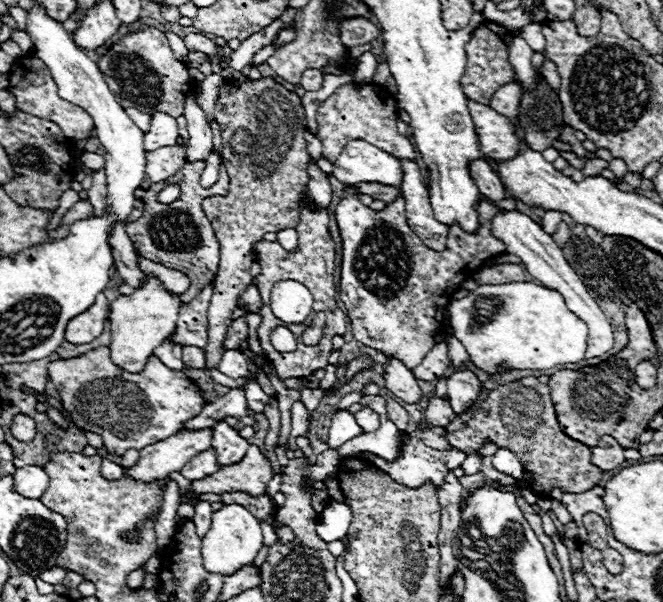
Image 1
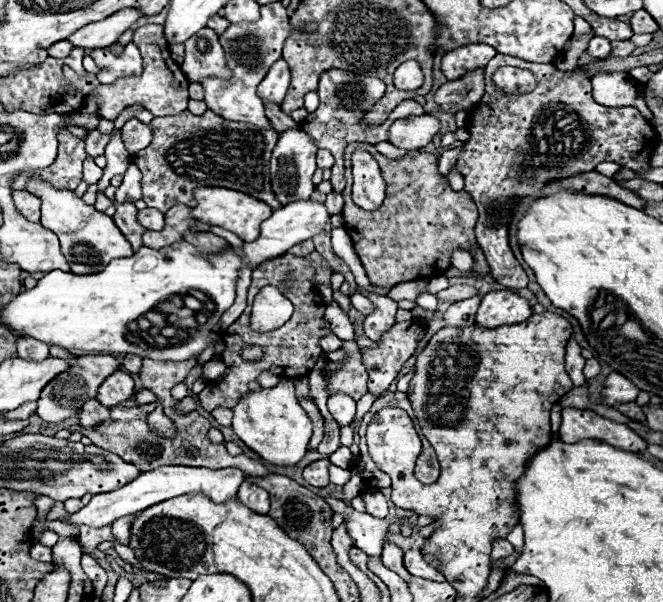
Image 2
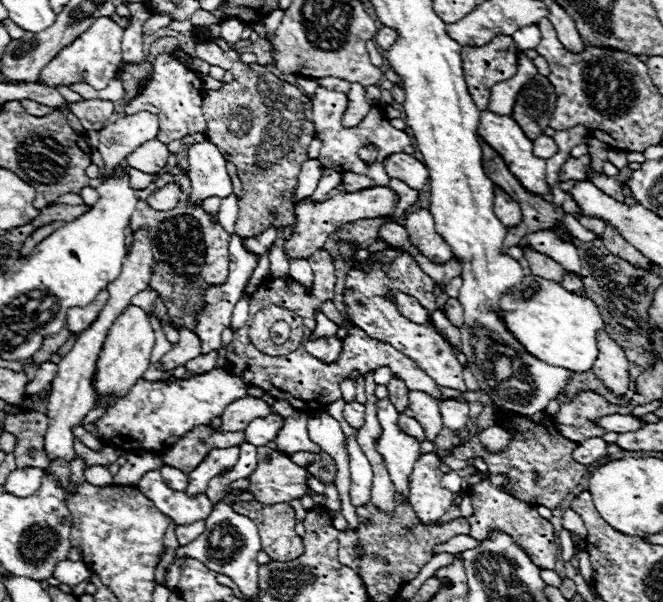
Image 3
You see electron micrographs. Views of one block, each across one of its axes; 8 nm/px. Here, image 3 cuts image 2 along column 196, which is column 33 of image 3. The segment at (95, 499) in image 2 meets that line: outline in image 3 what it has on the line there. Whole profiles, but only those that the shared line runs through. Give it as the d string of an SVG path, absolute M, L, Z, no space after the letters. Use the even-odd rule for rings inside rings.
M16 468L8 476L8 480L4 484L4 490L8 494L26 498L26 496L34 494L40 488L42 478L44 478L44 472L40 468Z

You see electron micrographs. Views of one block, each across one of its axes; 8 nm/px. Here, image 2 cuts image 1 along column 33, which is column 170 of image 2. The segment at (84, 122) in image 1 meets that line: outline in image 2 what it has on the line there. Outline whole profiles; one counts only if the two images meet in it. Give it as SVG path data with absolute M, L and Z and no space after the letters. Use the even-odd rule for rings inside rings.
M160 24L142 26L134 32L132 42L142 52L144 72L142 72L142 76L130 76L130 78L120 78L114 84L102 84L94 92L90 92L98 98L98 104L100 104L98 114L104 118L116 118L130 104L142 104L154 116L172 116L172 114L186 110L186 106L188 106L186 92L188 92L190 80L186 80L186 74L180 70L178 62L174 62L170 58L170 50L164 40L164 26L160 26Z

